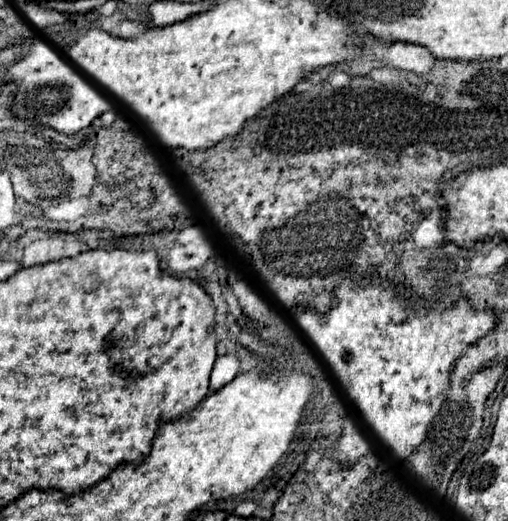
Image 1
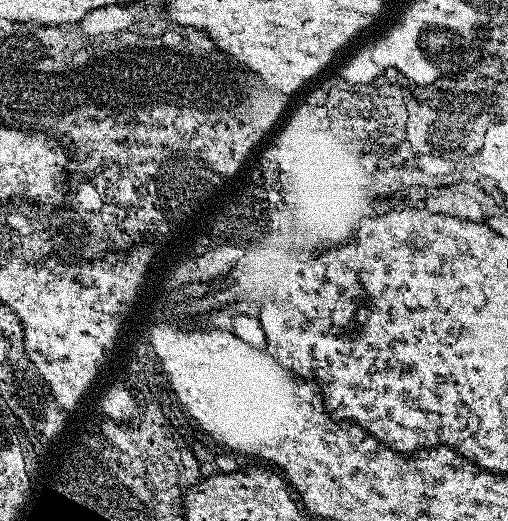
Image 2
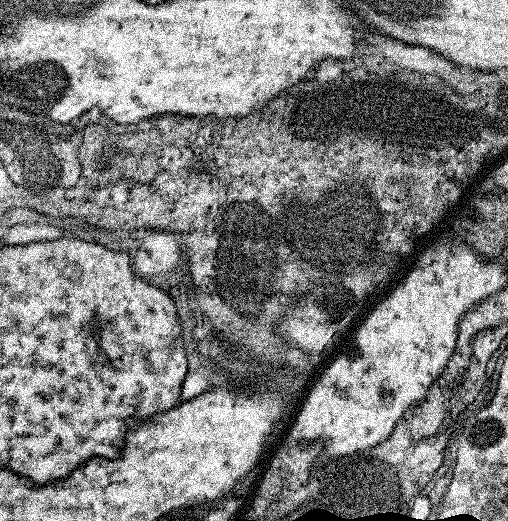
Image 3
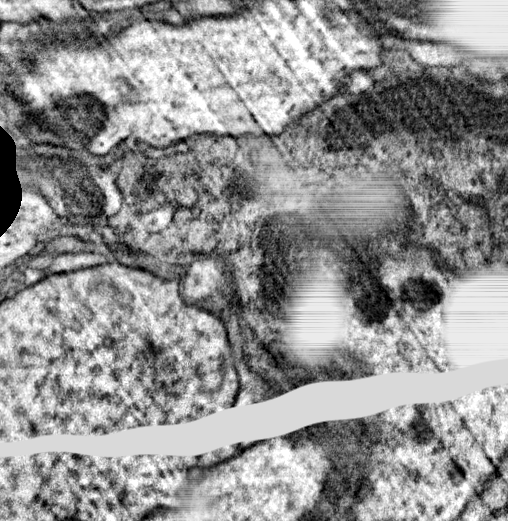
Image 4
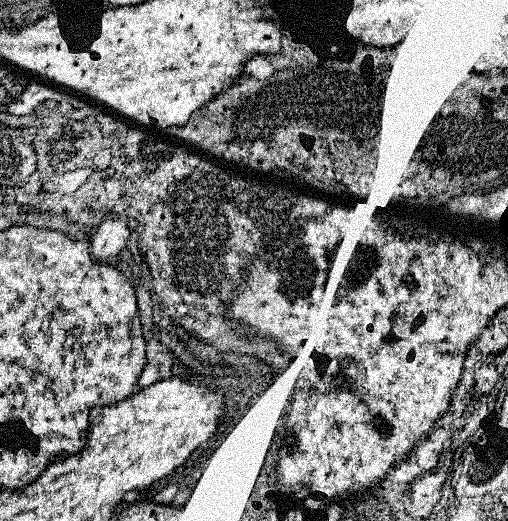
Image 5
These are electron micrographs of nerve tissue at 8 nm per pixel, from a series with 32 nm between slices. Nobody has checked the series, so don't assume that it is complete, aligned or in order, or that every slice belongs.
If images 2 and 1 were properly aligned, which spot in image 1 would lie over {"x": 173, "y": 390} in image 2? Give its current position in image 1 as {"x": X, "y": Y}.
{"x": 291, "y": 437}

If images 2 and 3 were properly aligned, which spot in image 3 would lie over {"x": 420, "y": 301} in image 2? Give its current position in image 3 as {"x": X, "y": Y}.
{"x": 33, "y": 325}

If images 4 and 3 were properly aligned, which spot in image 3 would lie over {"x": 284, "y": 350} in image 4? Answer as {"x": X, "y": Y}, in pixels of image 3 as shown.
{"x": 235, "y": 343}

